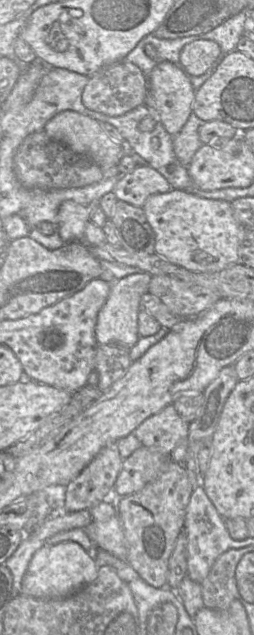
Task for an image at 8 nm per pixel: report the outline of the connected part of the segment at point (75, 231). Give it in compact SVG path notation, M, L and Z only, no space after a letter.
M64 201L58 210L58 234L66 242L84 241L84 229L89 220L89 215L96 207L98 202L92 202L90 205L77 204L73 201Z

